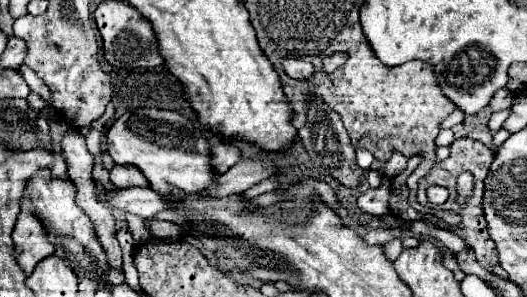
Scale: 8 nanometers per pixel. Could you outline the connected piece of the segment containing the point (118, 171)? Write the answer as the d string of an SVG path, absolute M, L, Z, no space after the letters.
M114 166L110 170L110 182L116 188L132 188L132 186L148 186L148 180L134 166Z

